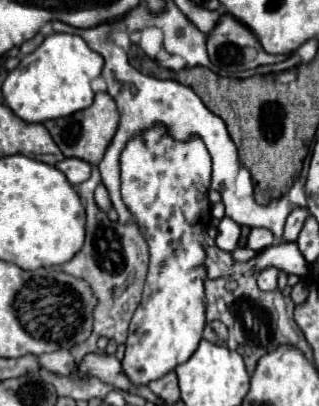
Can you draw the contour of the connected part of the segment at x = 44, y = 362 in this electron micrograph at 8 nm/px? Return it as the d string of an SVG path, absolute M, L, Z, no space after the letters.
M59 350L39 356L39 366L41 370L47 370L55 376L71 376L75 370L75 360L67 350Z

